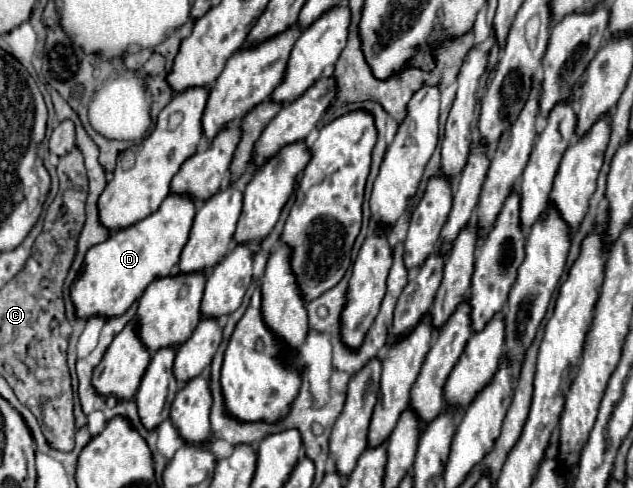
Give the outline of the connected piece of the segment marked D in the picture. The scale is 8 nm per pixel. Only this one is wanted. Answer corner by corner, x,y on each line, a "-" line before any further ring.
170,194
156,212
144,220
110,234
102,244
92,246
86,252
84,268
78,280
70,288
70,296
78,318
118,318
122,316
156,278
170,276
180,260
180,252
186,246
192,220
194,220
194,200
188,196

